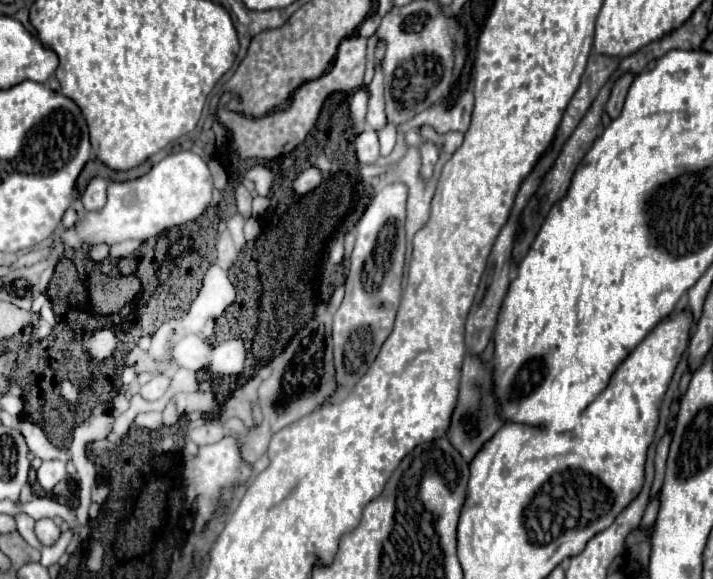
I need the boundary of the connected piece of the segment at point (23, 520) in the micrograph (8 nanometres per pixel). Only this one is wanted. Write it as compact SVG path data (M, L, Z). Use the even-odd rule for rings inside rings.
M24 512L16 514L14 520L16 520L16 528L18 528L18 532L24 536L24 540L26 540L28 544L32 544L32 546L38 548L40 542L38 542L38 538L36 538L36 534L34 534L34 524L36 524L36 520L34 520L32 516L24 514Z

